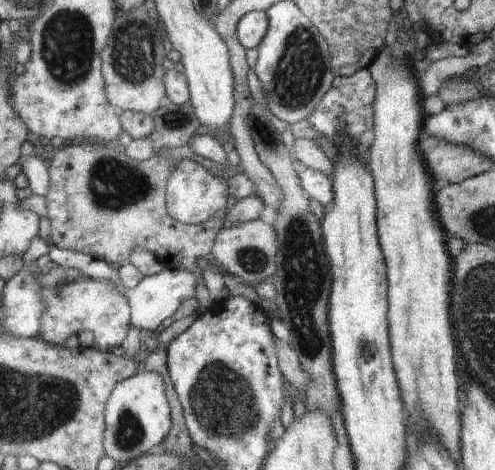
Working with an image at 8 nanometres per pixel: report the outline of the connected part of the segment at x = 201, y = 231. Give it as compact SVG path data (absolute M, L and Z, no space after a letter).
M98 142L65 143L48 163L50 184L44 197L48 209L46 217L51 222L49 237L52 246L60 250L76 250L80 254L105 260L115 267L126 263L134 249L144 247L147 251L154 253L159 262L169 269L195 272L199 276L196 294L199 304L197 306L198 315L212 305L210 293L203 284L201 261L211 259L213 240L224 226L226 211L218 212L197 225L174 220L166 210L165 188L169 174L176 165L171 160L164 160L160 153L152 155L144 162L138 162L130 158L117 145L104 146Z

